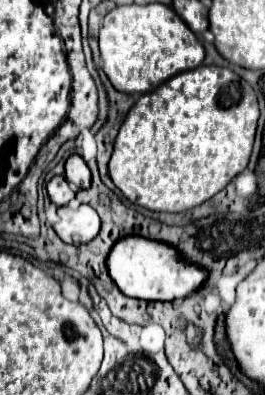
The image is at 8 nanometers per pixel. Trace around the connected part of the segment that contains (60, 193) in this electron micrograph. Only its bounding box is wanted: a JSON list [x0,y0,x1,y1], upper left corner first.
[47,176,75,206]

